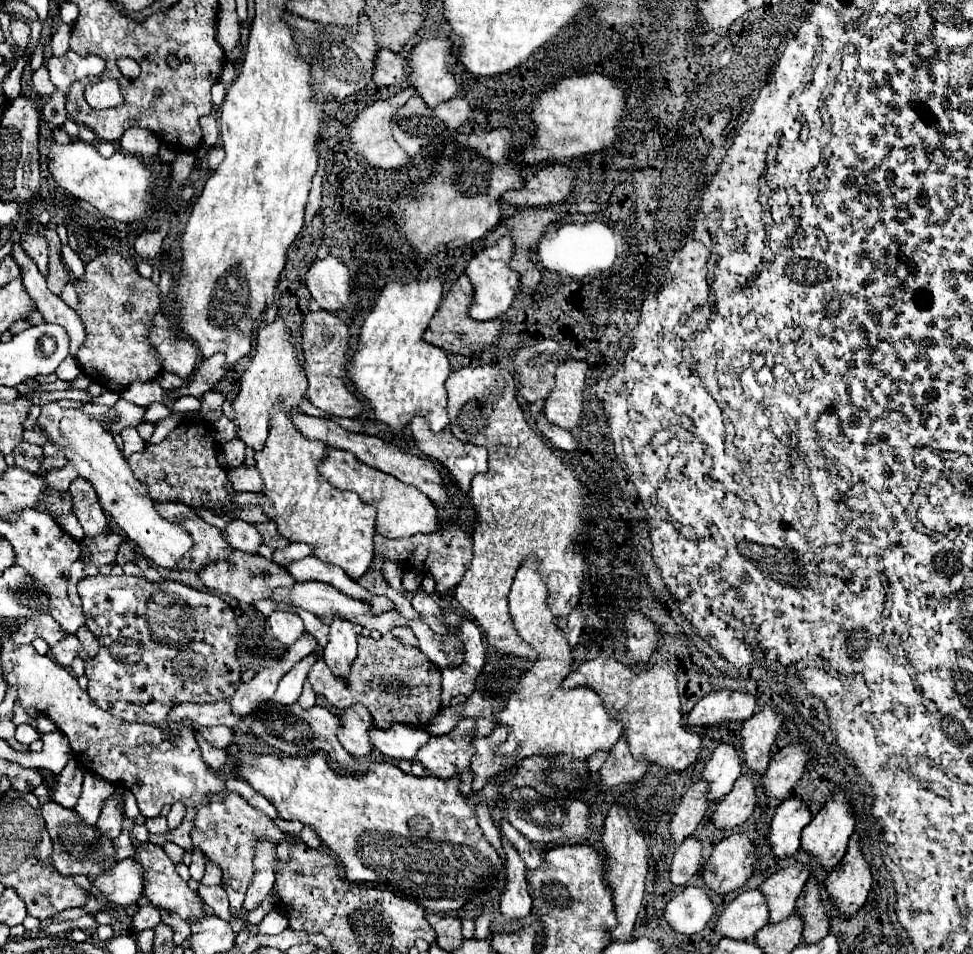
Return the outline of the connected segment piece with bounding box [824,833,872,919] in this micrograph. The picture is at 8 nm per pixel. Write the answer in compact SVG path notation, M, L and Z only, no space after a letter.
M854 833L846 855L824 881L830 901L836 905L840 917L844 917L844 919L858 913L858 909L864 905L870 885L872 885L870 867L860 853L858 839L860 839L858 833Z

